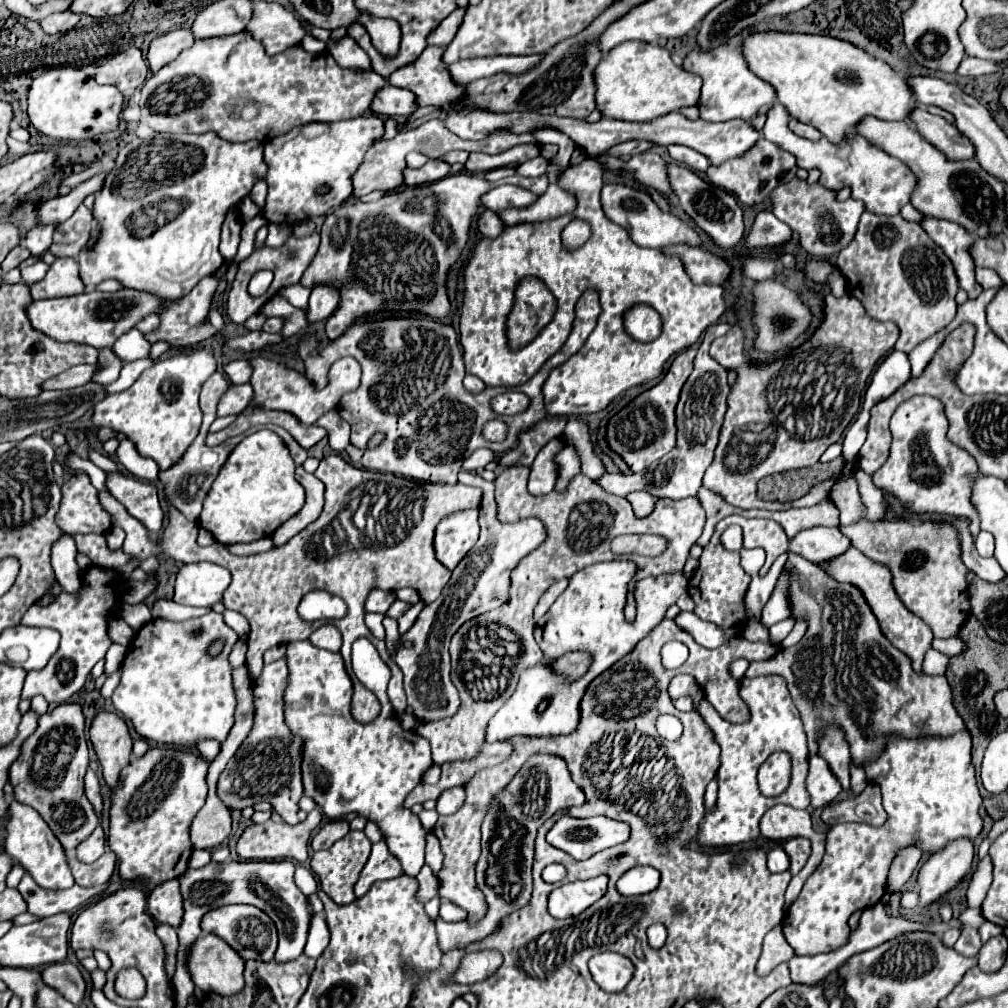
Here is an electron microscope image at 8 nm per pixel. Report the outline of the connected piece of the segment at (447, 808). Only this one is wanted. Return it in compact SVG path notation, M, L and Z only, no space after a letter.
M447 788L437 798L437 808L435 810L439 814L453 814L461 808L463 800L465 800L465 790L463 788Z

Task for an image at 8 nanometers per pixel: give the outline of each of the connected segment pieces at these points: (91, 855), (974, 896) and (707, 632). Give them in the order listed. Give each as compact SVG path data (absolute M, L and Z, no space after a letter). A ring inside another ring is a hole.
M97 826L89 838L85 838L77 846L77 858L85 864L93 864L97 858L101 858L105 852L105 834L103 828Z
M985 856L977 862L973 876L971 876L971 884L967 888L967 904L969 908L981 908L981 902L985 900L985 894L991 886L991 858ZM985 868L989 872L985 872Z
M681 612L675 622L683 630L687 630L695 638L697 644L701 644L705 648L719 648L719 646L731 642L733 638L741 638L739 627L732 626L724 630L721 626L715 626L711 622L701 620L701 618L697 618L695 614L689 614L689 612Z

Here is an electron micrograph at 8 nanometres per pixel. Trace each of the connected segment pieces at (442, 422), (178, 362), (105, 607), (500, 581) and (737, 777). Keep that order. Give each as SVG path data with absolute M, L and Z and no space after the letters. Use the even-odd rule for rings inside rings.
M587 290L579 298L575 312L577 318L567 344L529 382L513 388L530 398L527 412L515 416L497 416L491 412L491 398L505 392L505 388L485 388L479 394L471 394L463 388L463 360L453 326L423 314L419 314L417 318L405 316L355 322L337 342L331 342L325 350L305 360L305 376L317 388L325 388L329 384L331 364L343 356L353 356L361 364L363 376L357 390L341 396L339 414L351 424L351 444L365 450L361 458L363 468L391 472L423 482L457 484L457 472L461 470L461 464L469 454L479 448L489 448L497 454L503 454L517 444L517 434L521 430L533 426L547 416L543 408L541 386L549 370L573 356L593 332L597 316L601 312L597 292ZM387 372L389 388L373 388L383 382ZM497 418L501 418L501 422L507 422L507 438L503 442L489 442L483 438L481 430L489 420ZM377 432L381 432L385 440L369 450L367 442Z
M193 350L189 354L177 354L167 360L157 360L151 368L147 368L137 382L125 392L105 396L93 410L91 422L93 426L109 426L115 432L125 434L133 444L137 444L137 452L141 456L153 458L161 470L171 468L171 464L179 462L191 442L197 438L201 428L201 410L199 410L199 390L201 384L215 372L217 360L211 350Z
M93 566L85 572L83 588L77 596L61 592L57 596L55 604L47 606L47 608L33 604L25 612L25 618L21 620L23 624L55 628L61 634L61 644L45 668L27 672L25 686L23 686L23 700L27 700L27 698L31 700L33 696L43 696L49 704L63 704L85 686L93 666L101 658L105 658L109 646L113 644L109 640L105 628L107 628L107 618L115 616L115 612L119 608L119 600L121 600L119 594L121 594L121 588L117 582L117 574L113 570Z
M465 470L459 472L459 482L467 486L481 488L481 506L479 506L480 535L477 544L467 552L467 556L453 570L451 580L445 584L441 596L425 606L411 626L409 632L401 636L401 642L409 640L409 648L399 648L395 654L395 662L403 672L407 704L417 710L417 714L425 712L421 722L433 722L447 716L455 716L461 702L457 688L453 686L449 672L449 640L457 632L457 628L489 610L501 608L509 602L511 588L511 572L537 546L541 546L547 538L547 528L539 518L525 518L521 522L501 522L497 518L497 502L493 496L493 482L483 480L479 474L469 474Z
M761 676L747 678L741 682L739 696L751 710L751 720L747 724L729 724L725 722L715 708L703 698L697 704L697 712L703 722L713 732L715 742L721 748L721 766L719 766L719 798L711 812L701 822L697 844L703 848L719 848L719 846L735 846L755 842L759 838L759 820L775 804L787 804L793 808L809 806L809 792L805 788L807 778L807 748L805 748L805 732L801 720L797 718L797 708L789 698L785 680L779 676ZM773 752L791 752L791 784L789 788L775 798L767 798L759 792L757 786L757 770Z

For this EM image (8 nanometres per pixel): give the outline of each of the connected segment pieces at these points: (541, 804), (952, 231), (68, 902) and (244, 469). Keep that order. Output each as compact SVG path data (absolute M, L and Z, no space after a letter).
M533 754L515 774L515 778L495 796L487 816L481 824L481 856L475 866L477 886L485 894L487 912L483 920L469 924L467 920L445 922L440 916L435 919L439 947L445 953L464 949L467 944L489 936L497 922L513 910L525 906L531 898L531 864L533 844L537 828L555 812L579 806L585 802L583 790L573 782L567 762L553 754Z
M925 216L921 220L921 228L929 234L929 238L943 248L943 252L949 256L949 260L955 266L955 274L959 278L959 286L967 292L969 298L977 298L981 294L981 286L977 286L973 278L973 258L969 256L969 246L973 244L973 238L961 230L955 222L939 220L939 218L929 218Z
M29 874L23 876L21 884L17 886L21 896L27 902L27 912L45 918L53 916L59 912L71 912L87 906L99 892L103 892L103 886L93 886L93 888L81 888L81 886L71 886L69 890L43 890L39 888Z
M269 430L247 436L231 452L215 486L209 490L199 516L199 526L227 546L271 536L283 522L303 508L305 490L293 474L295 464L279 436Z

